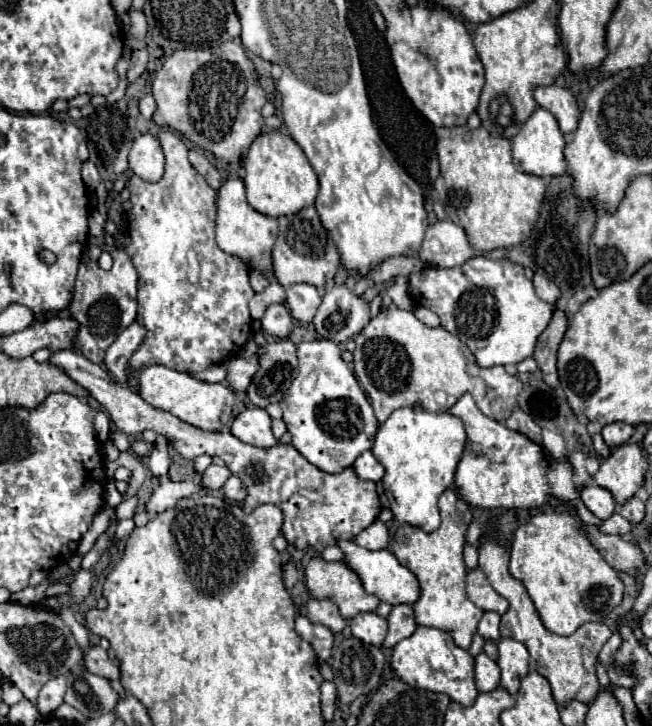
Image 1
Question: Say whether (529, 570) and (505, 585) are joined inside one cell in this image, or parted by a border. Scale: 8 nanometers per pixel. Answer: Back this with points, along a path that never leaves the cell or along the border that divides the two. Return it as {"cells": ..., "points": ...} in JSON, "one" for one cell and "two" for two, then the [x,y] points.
{"cells":"two","points":[[510,544],[510,574],[516,580],[520,580],[526,587],[544,626]]}

